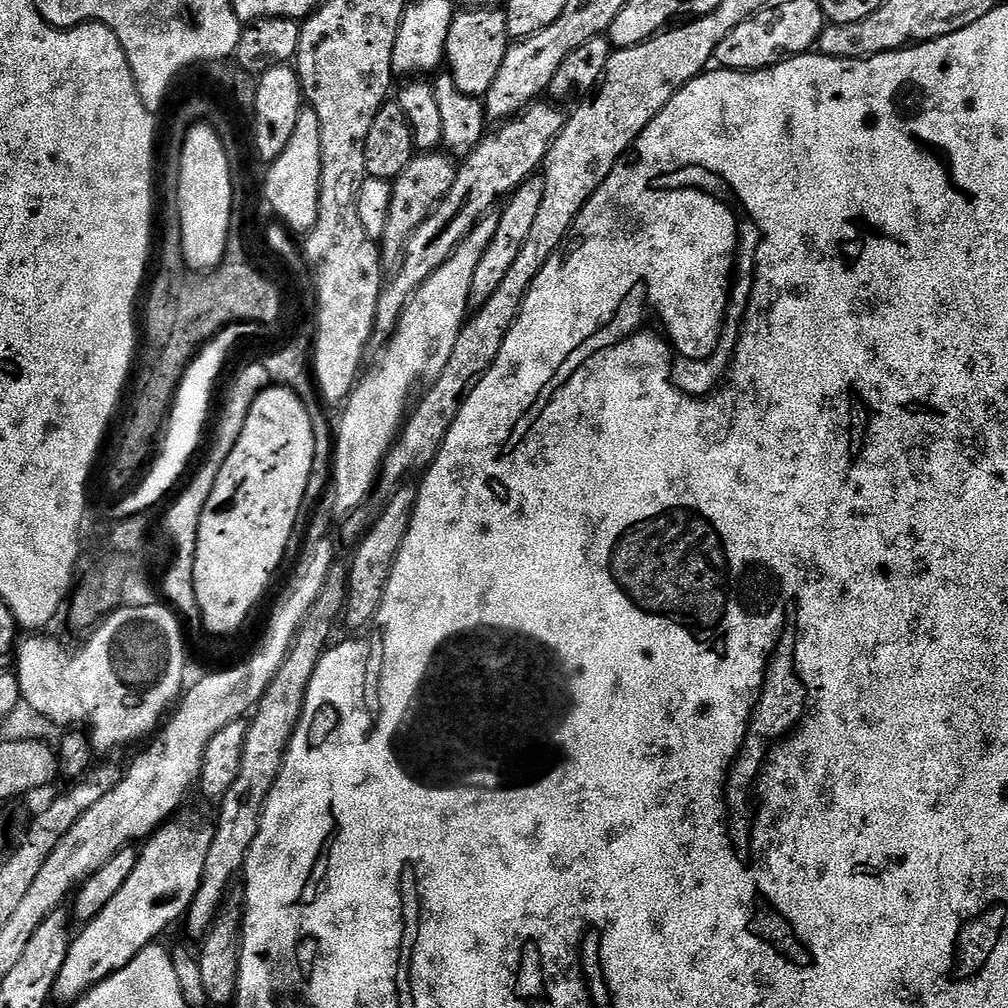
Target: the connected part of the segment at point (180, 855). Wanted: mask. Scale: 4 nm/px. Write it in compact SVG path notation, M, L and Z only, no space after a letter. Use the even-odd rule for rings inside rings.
M168 822L156 829L139 849L140 857L134 866L134 874L122 882L122 890L102 906L102 910L90 923L83 925L72 937L72 945L66 954L66 962L62 962L62 970L58 974L58 982L54 982L53 997L68 1006L75 1005L81 996L85 996L94 985L101 984L118 970L122 970L142 950L157 943L160 935L172 923L183 921L188 915L190 902L194 902L194 894L198 894L198 886L202 882L202 874L206 866L206 853L210 851L212 828L204 824L176 824Z

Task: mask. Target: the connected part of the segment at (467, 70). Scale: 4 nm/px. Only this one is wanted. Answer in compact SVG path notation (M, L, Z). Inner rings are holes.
M489 6L457 11L452 17L444 55L447 71L452 73L458 90L483 98L490 86L494 86L494 78L498 78L498 69L502 66L502 58L506 58L509 43L508 17L501 9L499 12L495 6Z

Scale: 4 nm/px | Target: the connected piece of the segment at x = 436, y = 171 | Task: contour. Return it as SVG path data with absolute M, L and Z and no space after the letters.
M443 151L420 152L412 157L410 166L406 166L406 170L402 170L402 174L391 181L390 219L386 222L386 234L382 234L378 241L380 258L385 269L395 270L400 267L404 258L404 248L408 245L408 239L412 237L412 231L422 226L426 218L430 218L430 214L450 190L450 186L454 186L457 167L457 161Z

